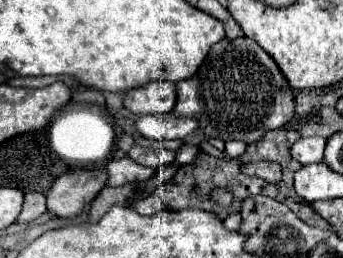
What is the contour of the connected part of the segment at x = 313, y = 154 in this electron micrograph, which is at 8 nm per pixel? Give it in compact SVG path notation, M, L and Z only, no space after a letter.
M301 137L291 145L291 155L303 165L319 163L323 161L325 143L327 143L325 137Z

